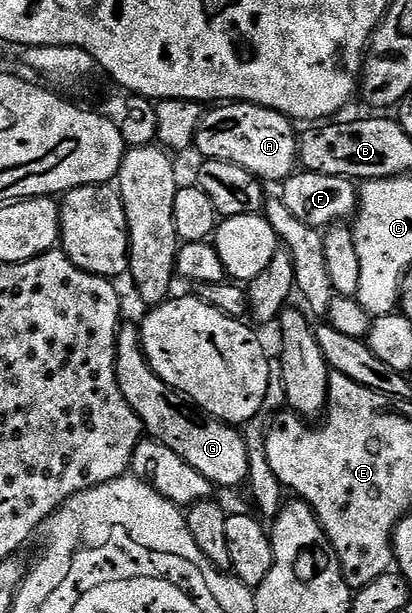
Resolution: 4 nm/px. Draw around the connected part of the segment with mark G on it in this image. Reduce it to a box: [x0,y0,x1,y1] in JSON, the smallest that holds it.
[115,322,250,488]

